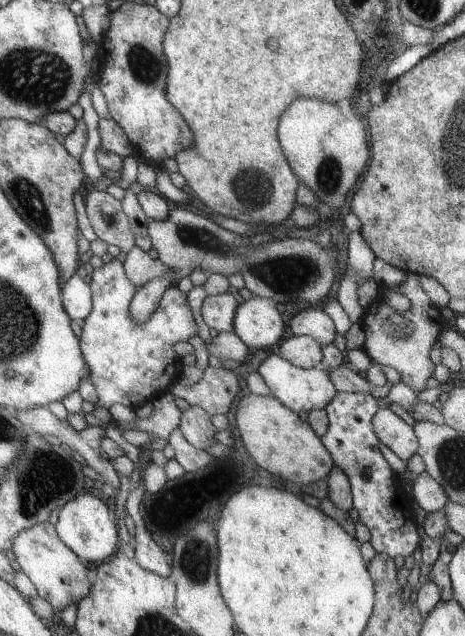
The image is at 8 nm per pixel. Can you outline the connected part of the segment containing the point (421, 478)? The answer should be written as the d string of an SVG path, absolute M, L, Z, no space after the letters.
M426 470L414 476L412 498L426 513L441 510L449 502L442 487Z

